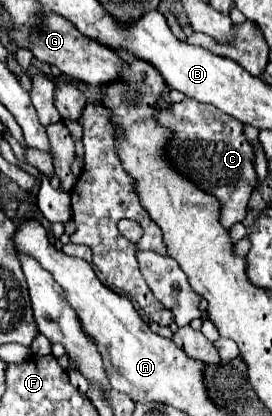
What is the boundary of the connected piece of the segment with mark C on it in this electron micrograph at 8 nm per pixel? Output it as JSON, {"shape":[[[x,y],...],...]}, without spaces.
{"shape":[[[192,98],[170,104],[168,110],[156,110],[156,122],[172,132],[172,138],[164,146],[168,164],[184,174],[184,178],[192,180],[200,190],[220,200],[220,224],[224,228],[242,222],[250,194],[256,186],[254,148],[244,138],[242,122],[226,116],[216,106],[200,104]]]}

